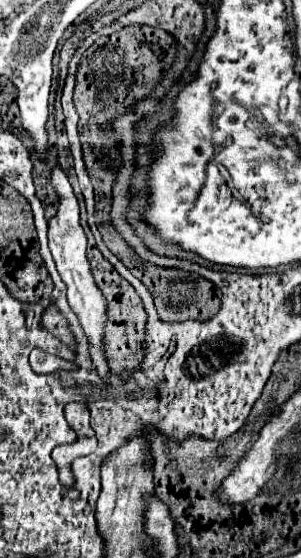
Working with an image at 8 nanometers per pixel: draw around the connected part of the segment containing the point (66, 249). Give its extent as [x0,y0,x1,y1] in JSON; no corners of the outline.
[48,165,110,377]

